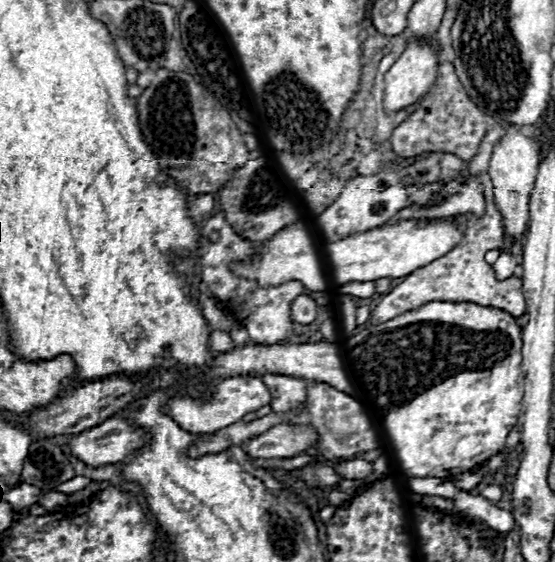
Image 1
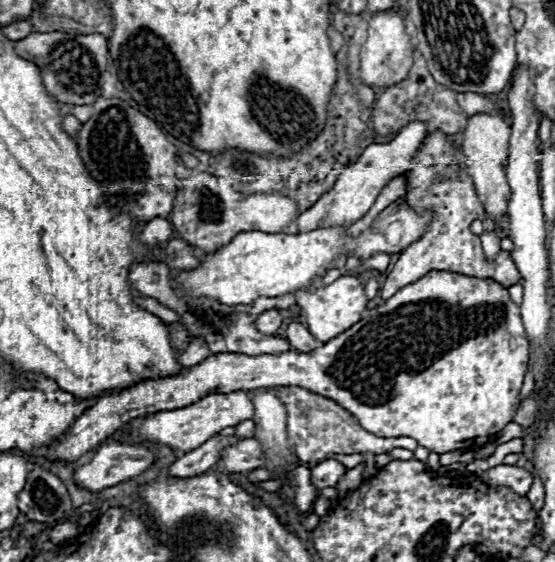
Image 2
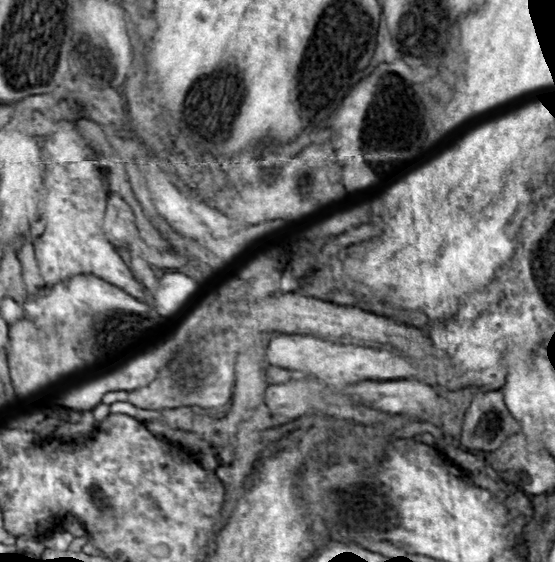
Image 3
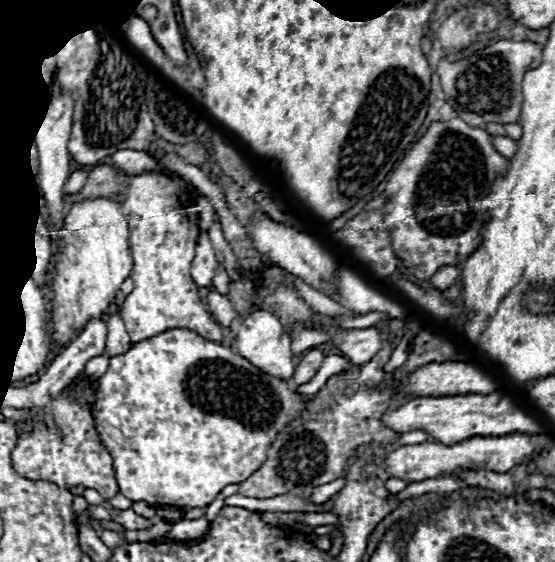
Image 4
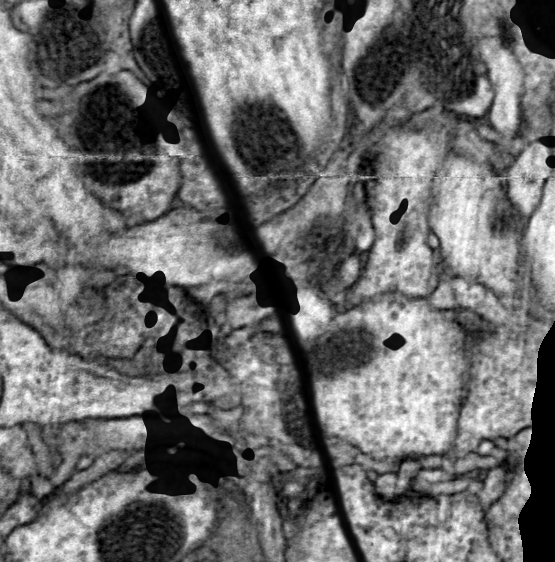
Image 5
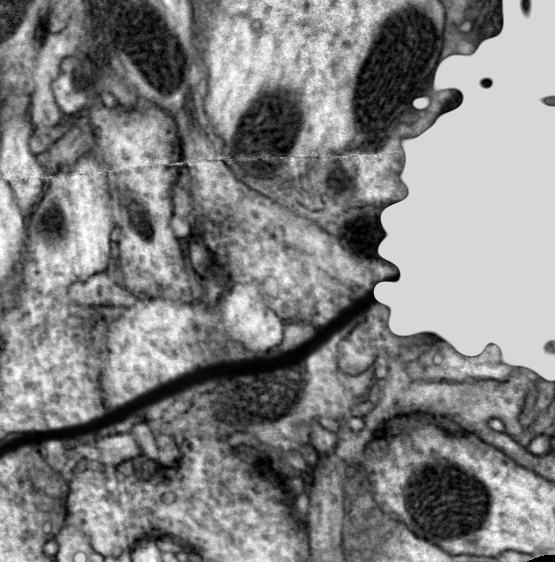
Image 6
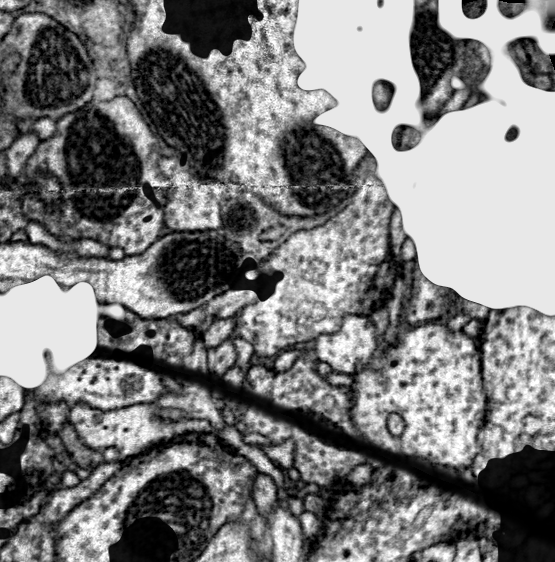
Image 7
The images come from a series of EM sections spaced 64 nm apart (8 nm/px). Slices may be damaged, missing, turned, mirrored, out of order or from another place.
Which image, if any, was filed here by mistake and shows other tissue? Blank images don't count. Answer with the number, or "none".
none

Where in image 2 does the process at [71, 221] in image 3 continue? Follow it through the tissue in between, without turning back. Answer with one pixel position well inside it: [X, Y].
[448, 245]

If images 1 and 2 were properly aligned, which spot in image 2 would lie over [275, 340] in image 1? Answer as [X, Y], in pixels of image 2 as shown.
[251, 350]

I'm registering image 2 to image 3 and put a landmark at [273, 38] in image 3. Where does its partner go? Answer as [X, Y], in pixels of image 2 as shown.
[218, 65]

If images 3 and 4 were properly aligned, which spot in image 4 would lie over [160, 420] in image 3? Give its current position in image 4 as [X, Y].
[272, 506]

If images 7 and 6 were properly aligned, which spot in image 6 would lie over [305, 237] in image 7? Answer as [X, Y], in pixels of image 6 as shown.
[277, 207]

